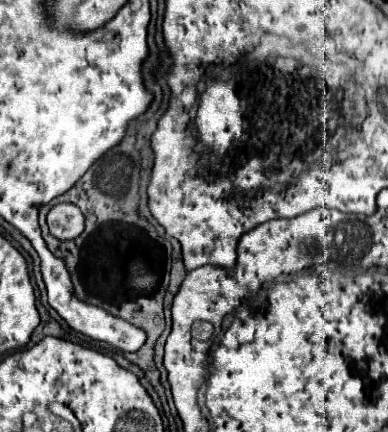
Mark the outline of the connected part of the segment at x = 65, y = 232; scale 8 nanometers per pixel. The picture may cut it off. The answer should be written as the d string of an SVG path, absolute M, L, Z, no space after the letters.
M56 204L48 212L50 234L60 240L72 240L84 232L84 214L78 206Z

